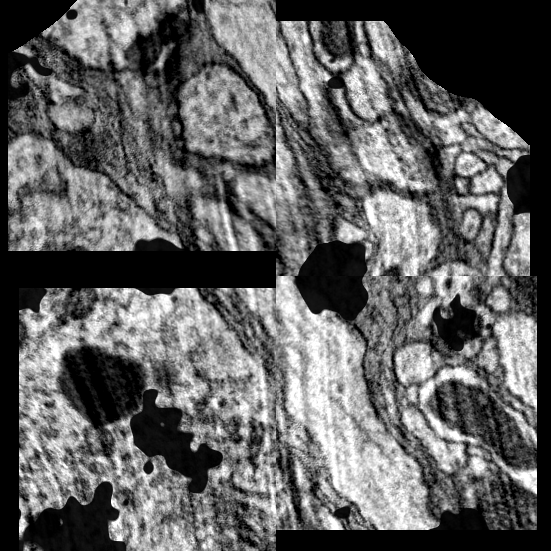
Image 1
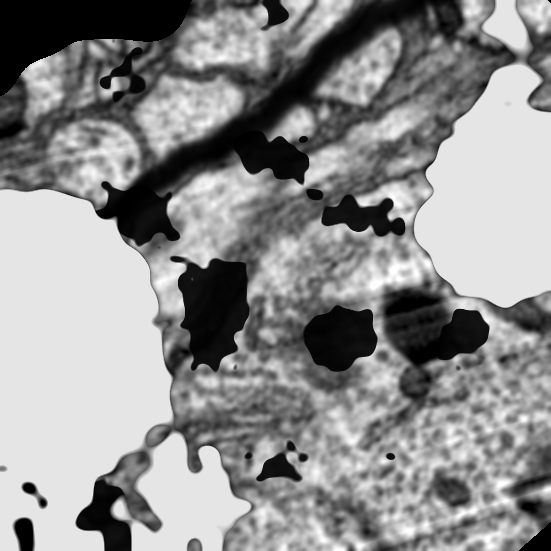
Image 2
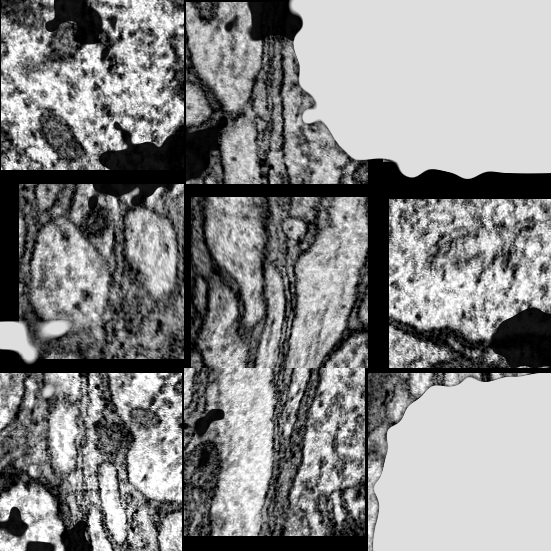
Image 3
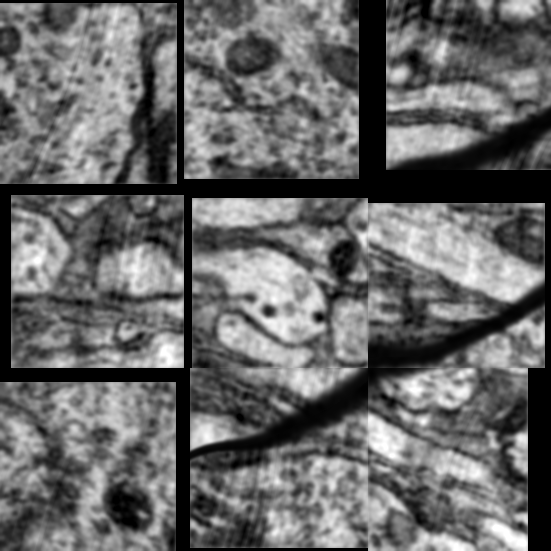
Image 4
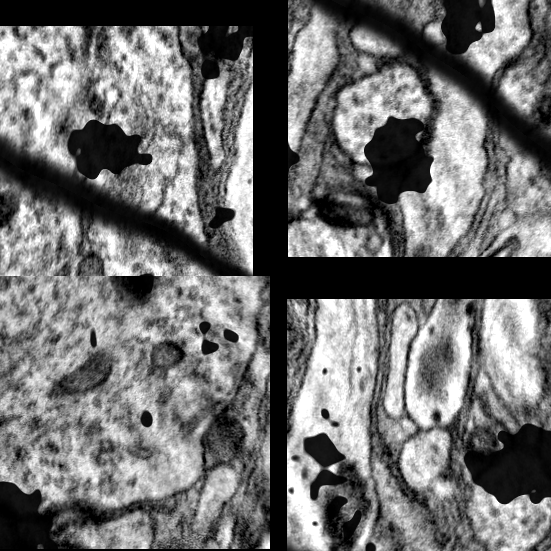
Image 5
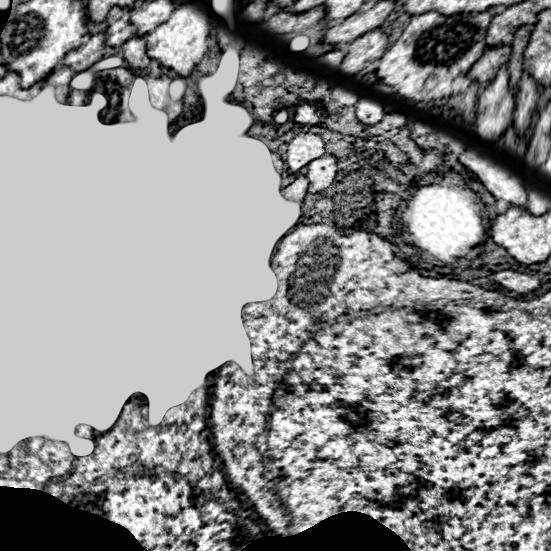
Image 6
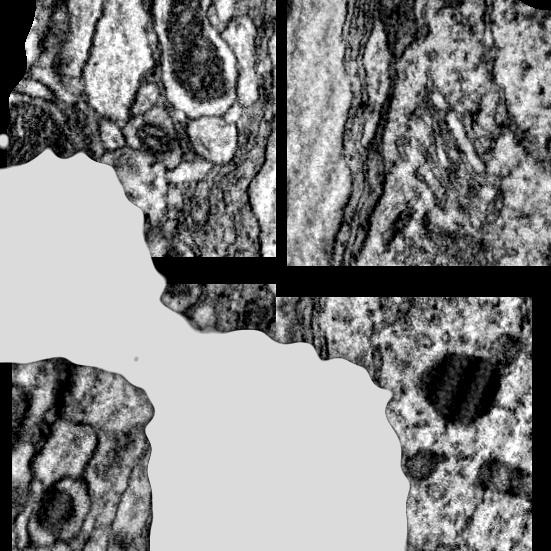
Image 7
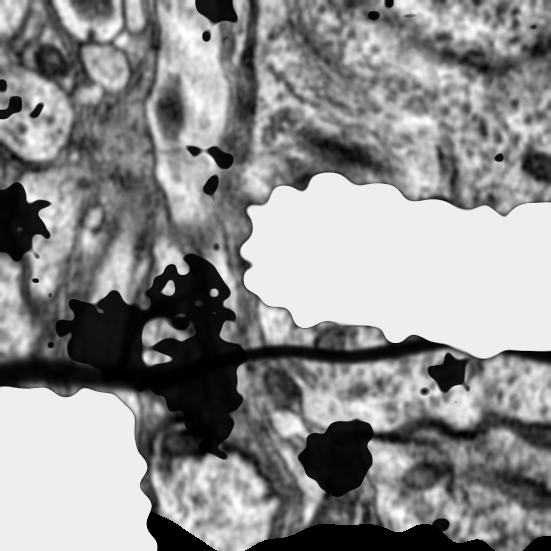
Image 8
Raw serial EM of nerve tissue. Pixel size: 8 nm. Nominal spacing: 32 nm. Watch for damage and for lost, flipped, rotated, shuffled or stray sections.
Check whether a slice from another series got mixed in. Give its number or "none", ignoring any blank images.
6

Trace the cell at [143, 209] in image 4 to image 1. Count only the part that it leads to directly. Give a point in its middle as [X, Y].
[461, 185]

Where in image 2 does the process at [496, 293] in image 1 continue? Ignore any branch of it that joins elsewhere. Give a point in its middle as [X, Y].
[35, 174]

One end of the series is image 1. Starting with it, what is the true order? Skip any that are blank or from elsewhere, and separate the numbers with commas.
1, 7, 2, 8, 5, 3, 4

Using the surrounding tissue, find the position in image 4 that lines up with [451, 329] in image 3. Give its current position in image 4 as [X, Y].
[130, 122]

